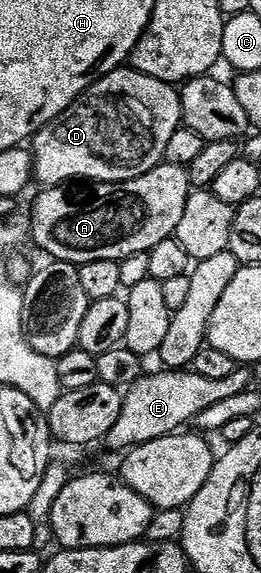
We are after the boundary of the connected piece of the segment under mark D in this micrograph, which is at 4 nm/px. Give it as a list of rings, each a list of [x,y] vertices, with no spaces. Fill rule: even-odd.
[[[123,66],[110,72],[107,76],[101,76],[99,80],[95,80],[81,96],[75,100],[72,106],[68,106],[68,110],[61,112],[55,120],[50,124],[34,133],[32,137],[32,155],[34,158],[34,180],[42,183],[46,188],[56,188],[65,185],[67,182],[74,182],[79,176],[82,182],[97,182],[99,184],[122,184],[125,180],[132,178],[140,178],[144,174],[148,174],[153,168],[158,167],[166,158],[168,150],[168,141],[172,138],[172,134],[176,134],[176,130],[182,124],[182,98],[179,89],[173,84],[165,84],[156,78],[148,78],[148,74],[140,74],[134,68]]]

